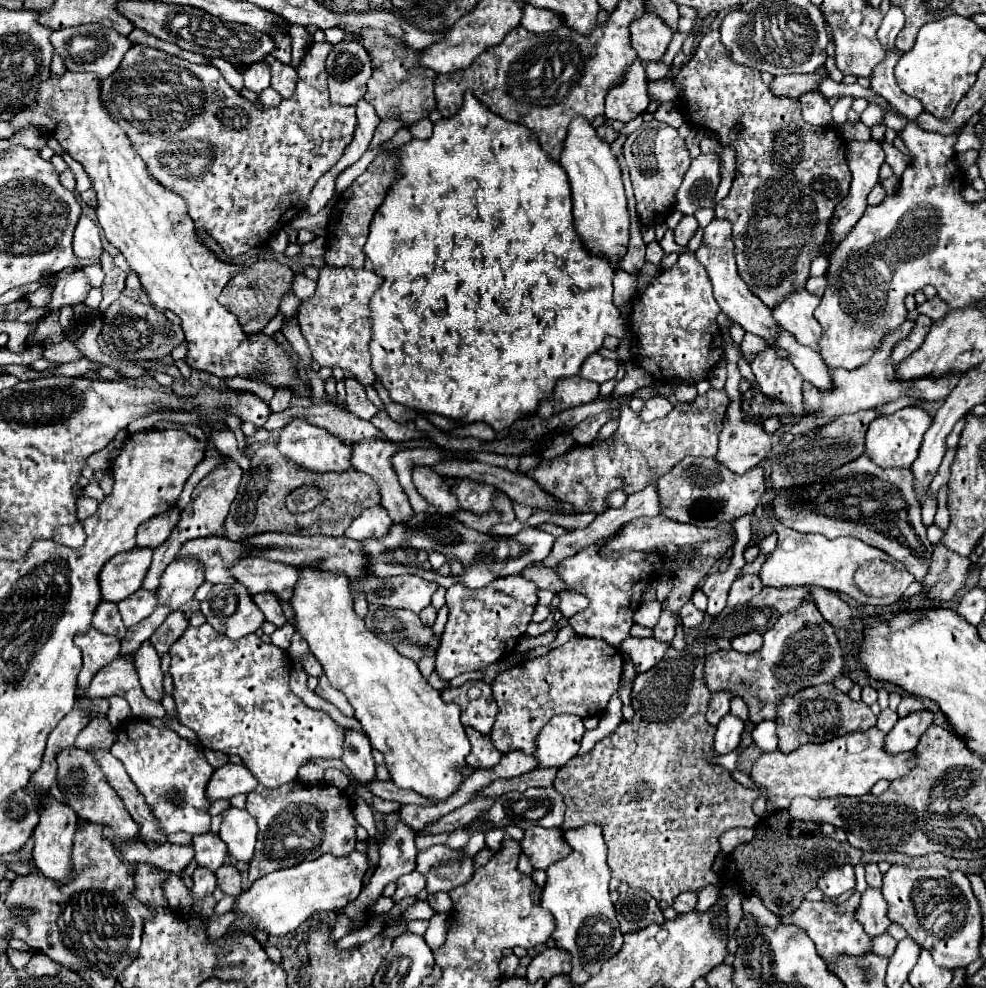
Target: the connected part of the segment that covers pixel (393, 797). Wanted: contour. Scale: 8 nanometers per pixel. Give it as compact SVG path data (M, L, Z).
M373 781L369 785L371 793L381 797L381 799L389 799L389 801L399 801L401 805L405 803L415 803L415 805L431 805L431 799L423 799L419 795L415 795L415 791L407 791L401 787L395 787L395 783L391 781Z

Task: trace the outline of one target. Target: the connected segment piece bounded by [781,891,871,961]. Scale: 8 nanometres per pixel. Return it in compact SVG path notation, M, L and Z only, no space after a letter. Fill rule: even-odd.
M857 891L843 905L833 905L829 901L813 903L813 901L805 899L795 913L791 913L787 917L781 917L781 921L805 929L805 933L811 935L811 941L815 943L817 953L825 961L833 961L841 953L845 953L845 955L863 955L871 949L871 937L863 931L861 923L853 915L853 907L859 907L859 899L861 899L861 893L857 893Z

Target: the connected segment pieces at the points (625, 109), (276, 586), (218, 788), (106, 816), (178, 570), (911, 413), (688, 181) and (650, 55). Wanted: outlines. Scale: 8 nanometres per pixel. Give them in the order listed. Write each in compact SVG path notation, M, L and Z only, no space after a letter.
M635 59L627 67L623 81L611 87L611 91L607 93L605 117L627 123L639 113L643 113L649 107L647 85L649 85L649 79L645 73L645 65L639 59Z
M241 557L229 567L231 575L247 587L251 595L261 591L279 593L283 601L291 597L291 587L297 581L297 569L293 565L255 559L255 557Z
M227 763L219 769L215 769L209 785L207 785L207 795L211 801L215 799L231 799L233 795L239 793L251 793L255 787L259 785L259 781L251 775L251 771L247 771L247 767L241 765L233 765Z
M79 747L63 749L57 755L57 765L59 765L59 769L57 769L59 791L63 793L67 805L77 813L79 819L83 819L83 821L87 819L89 823L105 825L115 833L117 839L123 839L123 841L131 841L131 839L139 837L139 823L135 823L131 819L131 815L125 811L123 801L117 797L113 787L107 783L107 779L99 771L99 765L87 751L83 751Z
M195 559L171 561L157 589L157 605L167 605L171 611L181 609L203 581L203 567Z
M905 407L893 415L881 415L869 423L865 453L877 467L909 467L917 459L921 439L931 423L931 415L921 407Z
M717 153L699 155L691 161L685 179L677 191L675 209L693 215L703 207L711 207L721 181L721 157Z
M645 13L641 19L631 23L631 47L637 57L645 63L659 61L673 37L673 31L663 23L663 19Z

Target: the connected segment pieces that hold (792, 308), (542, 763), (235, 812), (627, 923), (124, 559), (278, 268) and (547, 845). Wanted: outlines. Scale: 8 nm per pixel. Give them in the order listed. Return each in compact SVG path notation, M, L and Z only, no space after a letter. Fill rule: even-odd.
M805 287L791 291L783 301L773 309L773 319L779 327L787 329L801 345L811 349L817 347L817 339L821 335L821 325L813 319L813 311L819 305L821 297L809 293Z
M555 715L539 733L533 753L537 767L563 767L579 751L585 733L583 719L577 715Z
M235 807L223 813L219 837L229 849L229 855L241 863L251 863L257 843L257 823L247 811Z
M629 889L623 893L615 903L615 911L623 933L635 933L651 923L665 923L657 901L639 889Z
M143 547L111 557L105 563L103 571L99 573L103 601L119 603L121 599L135 593L147 575L147 569L151 565L151 555L153 549Z
M257 261L249 267L245 267L241 273L237 273L221 291L219 295L219 303L231 311L233 315L237 315L239 325L243 327L245 335L253 335L263 331L263 327L277 315L277 307L279 307L279 299L283 297L283 293L289 289L293 281L293 271L277 261Z
M541 825L525 829L521 849L529 857L533 869L543 869L543 871L571 851L571 847L563 839L561 829L545 829Z

